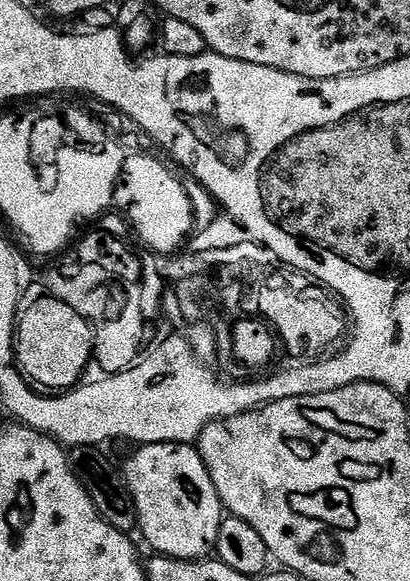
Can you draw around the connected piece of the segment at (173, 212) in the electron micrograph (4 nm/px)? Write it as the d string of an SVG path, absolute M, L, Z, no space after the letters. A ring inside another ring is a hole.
M125 152L122 158L122 170L118 177L118 184L120 184L120 194L118 200L114 202L114 216L118 220L126 220L126 224L130 222L130 218L120 218L118 212L120 208L124 208L128 214L132 214L140 234L146 238L146 242L150 242L154 246L154 250L170 250L172 246L176 246L176 242L182 238L182 234L188 228L188 208L186 205L190 200L186 199L186 188L181 184L172 185L172 178L170 178L170 170L165 170L163 166L156 168L156 162L144 158L144 156L132 156Z

